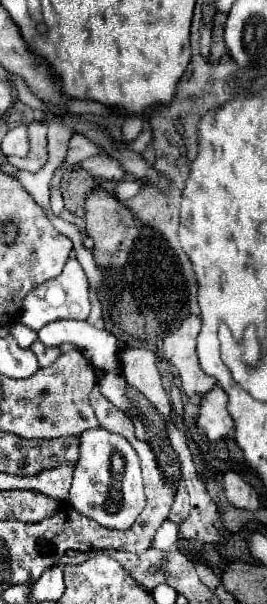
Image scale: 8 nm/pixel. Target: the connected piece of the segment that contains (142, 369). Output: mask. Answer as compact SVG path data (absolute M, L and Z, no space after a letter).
M128 348L120 355L120 368L126 378L128 386L136 388L142 392L162 416L170 416L172 406L170 406L170 396L164 390L158 366L156 366L156 356L150 355L148 350L142 348L144 354L139 356L138 348Z

